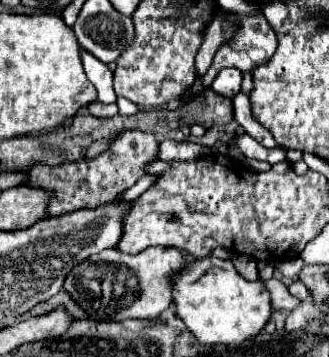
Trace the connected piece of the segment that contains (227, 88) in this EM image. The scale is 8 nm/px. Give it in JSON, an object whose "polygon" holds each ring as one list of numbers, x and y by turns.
{"polygon":[[226,67,216,75,210,87,222,97,234,97,240,93,240,85,242,85,242,73,234,67]]}

